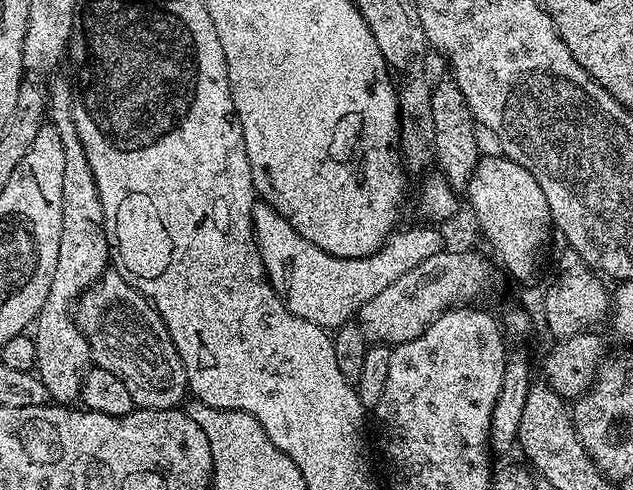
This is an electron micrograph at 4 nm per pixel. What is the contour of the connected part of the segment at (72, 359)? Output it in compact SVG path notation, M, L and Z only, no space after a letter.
M61 73L52 76L53 84L48 84L49 109L48 120L57 128L61 135L63 145L63 229L59 237L59 261L55 265L55 277L51 281L51 293L47 293L47 301L43 301L43 309L35 320L35 334L33 340L37 346L37 365L35 374L43 381L50 400L57 405L73 405L81 398L83 389L83 377L87 377L91 366L91 356L87 337L79 329L75 318L75 301L81 298L81 294L87 288L93 286L93 282L105 274L110 266L109 242L105 236L105 218L103 217L103 205L99 201L99 189L95 185L95 177L91 173L91 165L87 161L87 153L79 141L79 133L75 129L73 120L73 105L75 102L75 87L61 76Z

